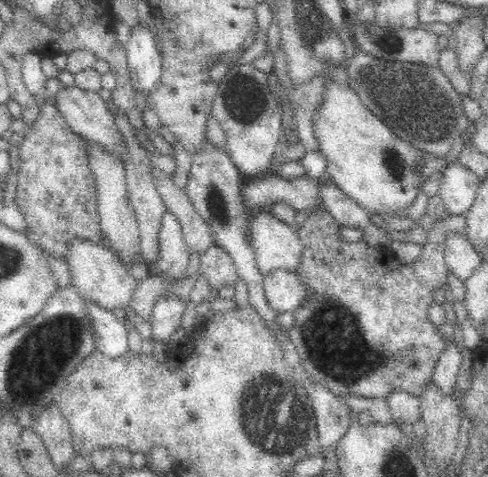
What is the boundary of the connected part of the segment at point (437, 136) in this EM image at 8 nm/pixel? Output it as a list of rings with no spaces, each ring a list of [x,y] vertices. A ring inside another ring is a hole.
[[[356,50],[354,56],[348,60],[347,75],[349,87],[359,96],[362,104],[382,122],[385,122],[398,138],[437,157],[452,156],[462,139],[462,132],[472,123],[468,121],[468,117],[464,113],[460,95],[439,65],[428,66],[422,63],[387,61]]]

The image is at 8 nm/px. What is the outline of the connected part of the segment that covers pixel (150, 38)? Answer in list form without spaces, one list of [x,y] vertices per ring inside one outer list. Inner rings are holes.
[[[136,23],[128,40],[128,71],[134,89],[142,91],[147,97],[161,77],[161,56],[158,52],[152,30],[144,24]]]

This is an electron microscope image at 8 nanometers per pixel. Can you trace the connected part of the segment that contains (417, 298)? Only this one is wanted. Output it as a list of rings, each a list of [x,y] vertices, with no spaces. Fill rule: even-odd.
[[[324,208],[314,209],[308,216],[308,219],[303,225],[297,229],[299,239],[303,246],[303,257],[295,272],[301,278],[307,295],[300,306],[293,310],[294,324],[287,329],[289,338],[291,339],[294,350],[302,359],[303,367],[308,376],[316,380],[316,382],[325,385],[332,393],[341,396],[358,396],[362,398],[386,398],[390,392],[402,390],[412,397],[419,397],[426,384],[431,384],[433,372],[436,363],[441,356],[441,352],[452,343],[452,338],[444,339],[438,334],[437,326],[430,322],[427,315],[428,306],[437,297],[434,290],[437,290],[439,295],[449,295],[448,269],[444,258],[444,242],[446,242],[446,234],[448,232],[457,232],[460,236],[466,239],[466,217],[465,215],[452,215],[444,220],[427,221],[426,223],[428,234],[425,243],[423,244],[423,251],[420,258],[412,264],[402,264],[396,254],[392,252],[392,248],[384,246],[384,244],[376,244],[370,246],[368,242],[362,240],[358,242],[348,242],[340,237],[340,225],[334,220],[334,217]]]

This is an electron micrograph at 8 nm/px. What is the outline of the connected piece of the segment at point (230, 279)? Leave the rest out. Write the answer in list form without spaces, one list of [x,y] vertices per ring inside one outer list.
[[[215,244],[201,254],[198,272],[208,280],[209,288],[216,292],[226,285],[236,285],[240,281],[231,256]]]

